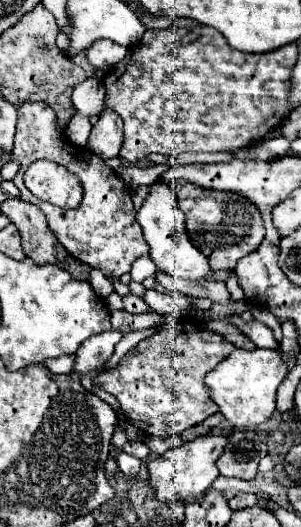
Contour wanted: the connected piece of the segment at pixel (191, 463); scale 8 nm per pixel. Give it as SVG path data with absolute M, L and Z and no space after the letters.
M205 434L205 436L197 436L195 440L183 442L177 448L169 448L163 456L151 460L147 466L151 476L149 482L155 488L157 498L161 502L173 502L173 500L193 502L195 498L199 498L211 486L211 482L219 476L215 462L223 454L225 444L227 444L225 434Z

